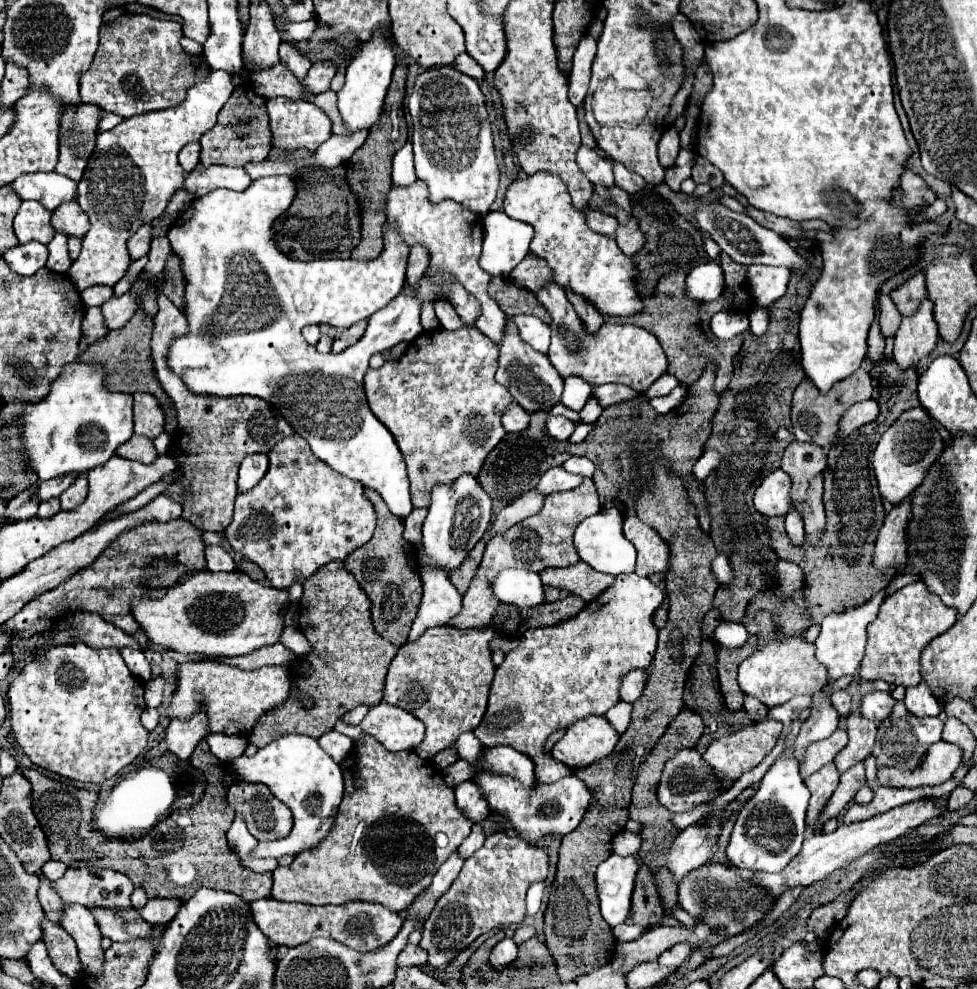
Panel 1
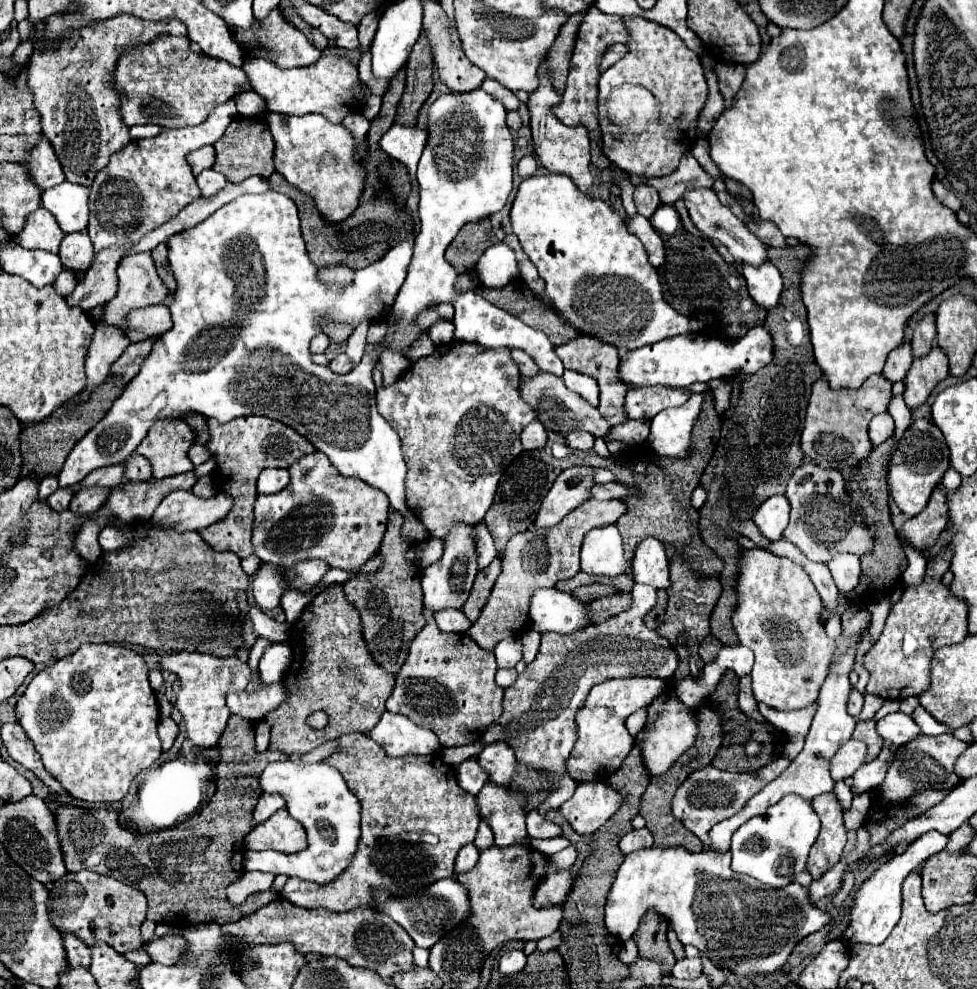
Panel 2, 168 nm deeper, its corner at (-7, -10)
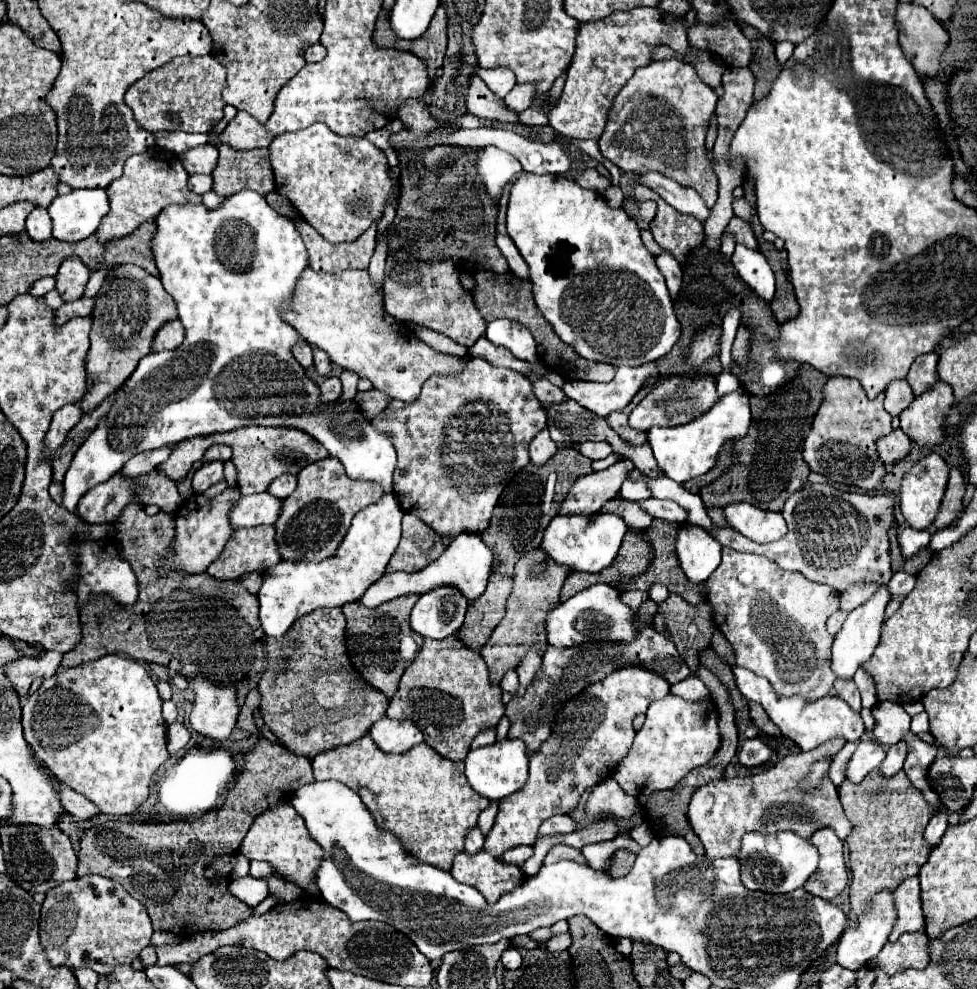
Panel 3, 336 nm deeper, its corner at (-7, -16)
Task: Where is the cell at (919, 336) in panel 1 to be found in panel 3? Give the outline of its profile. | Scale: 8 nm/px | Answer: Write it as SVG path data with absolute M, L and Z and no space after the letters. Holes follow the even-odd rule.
M945 382L921 394L913 404L903 410L901 430L919 446L937 446L945 442L945 418L955 404L953 390Z

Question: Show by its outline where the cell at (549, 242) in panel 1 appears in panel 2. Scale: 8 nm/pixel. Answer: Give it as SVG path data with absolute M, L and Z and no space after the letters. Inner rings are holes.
M539 174L525 178L511 208L511 226L521 242L523 252L545 280L545 292L553 306L561 310L581 334L597 336L599 340L611 342L617 348L627 346L629 350L635 350L645 344L689 332L689 318L677 314L663 300L657 270L647 262L647 254L639 238L629 234L625 222L613 208L601 200L593 200L587 194L581 194L569 176Z

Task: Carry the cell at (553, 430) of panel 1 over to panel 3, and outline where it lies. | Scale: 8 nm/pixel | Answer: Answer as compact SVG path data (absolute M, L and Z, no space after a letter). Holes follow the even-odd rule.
M583 442L579 446L579 452L591 460L599 460L599 458L607 458L609 454L613 454L613 448L607 442Z

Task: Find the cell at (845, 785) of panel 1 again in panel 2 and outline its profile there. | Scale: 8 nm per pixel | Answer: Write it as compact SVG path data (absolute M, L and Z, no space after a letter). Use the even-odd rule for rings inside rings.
M883 746L881 754L879 754L873 762L865 762L865 764L853 774L853 780L855 780L855 784L853 784L853 794L855 794L855 796L859 796L859 794L863 794L863 792L871 792L871 790L875 790L875 788L883 782L885 772L887 772L887 766L889 766L889 762L891 762L891 756L893 756L893 752L889 750L889 746Z

